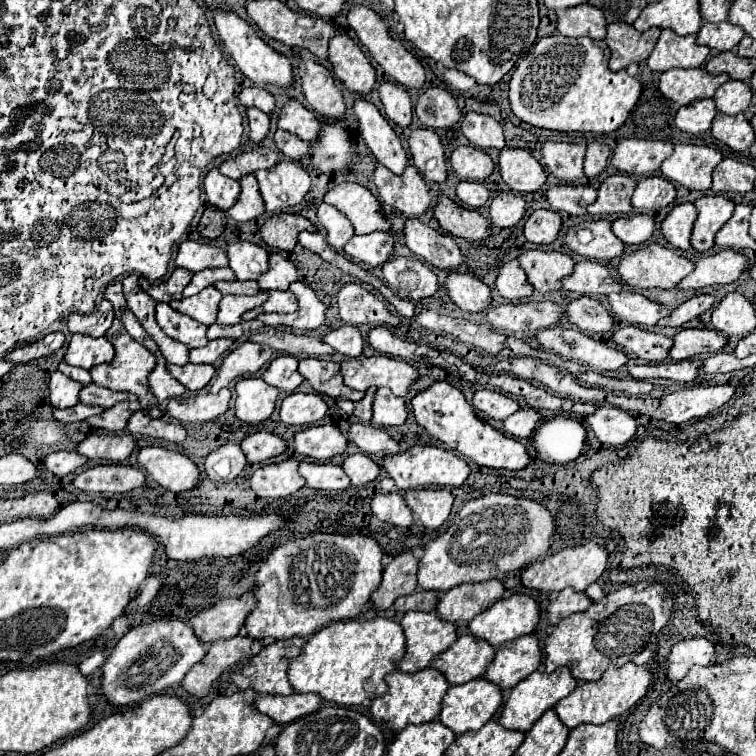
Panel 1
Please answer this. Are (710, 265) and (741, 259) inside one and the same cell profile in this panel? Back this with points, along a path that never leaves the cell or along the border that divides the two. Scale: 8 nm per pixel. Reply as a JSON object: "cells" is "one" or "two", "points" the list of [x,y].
{"cells":"one","points":[[725,266]]}

